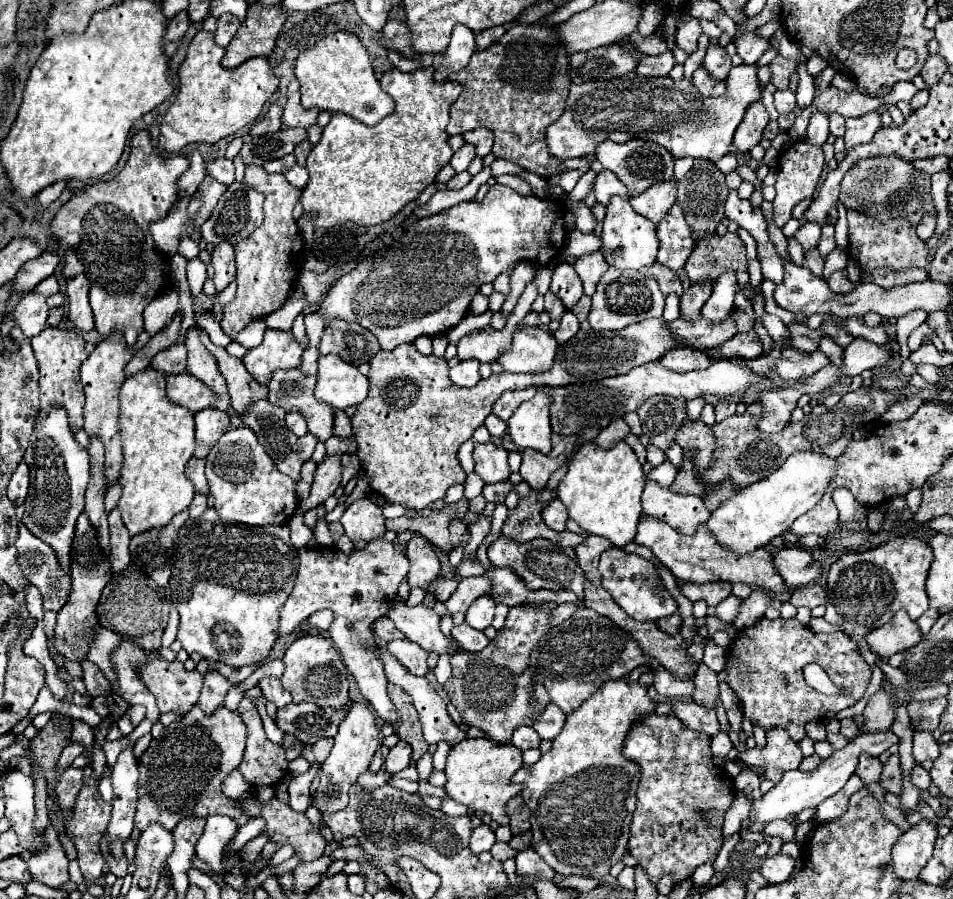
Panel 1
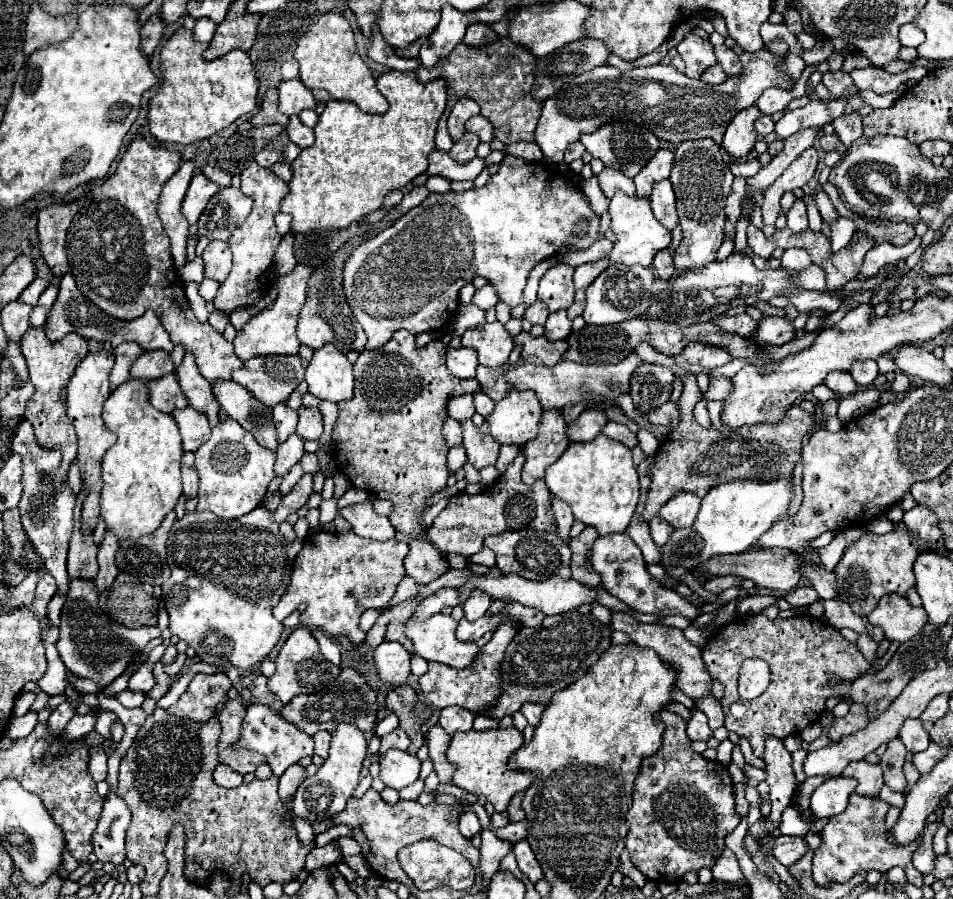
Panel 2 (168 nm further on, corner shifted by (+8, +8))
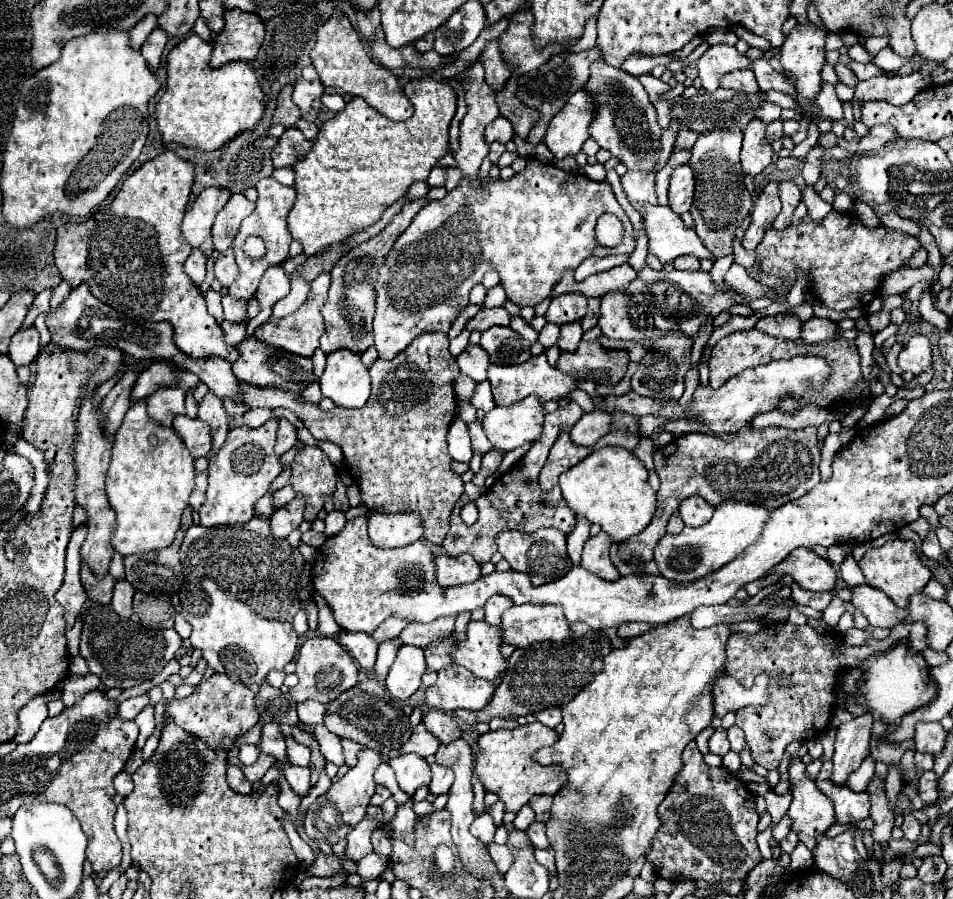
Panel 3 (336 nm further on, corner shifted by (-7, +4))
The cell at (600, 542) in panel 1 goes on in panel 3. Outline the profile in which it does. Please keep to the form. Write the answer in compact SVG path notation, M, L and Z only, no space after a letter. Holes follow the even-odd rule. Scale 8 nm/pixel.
M601 531L597 537L591 537L583 549L583 559L581 567L587 569L589 573L605 579L605 581L617 581L621 575L615 569L615 565L609 559L609 549L611 549L611 537Z

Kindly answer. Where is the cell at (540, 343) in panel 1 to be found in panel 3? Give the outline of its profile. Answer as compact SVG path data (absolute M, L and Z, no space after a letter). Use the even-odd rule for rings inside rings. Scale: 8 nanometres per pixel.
M581 341L579 349L573 353L563 351L557 359L557 369L563 373L571 373L575 377L589 375L591 371L609 373L607 381L599 383L617 383L623 379L629 365L627 351L607 351L599 345L599 341Z

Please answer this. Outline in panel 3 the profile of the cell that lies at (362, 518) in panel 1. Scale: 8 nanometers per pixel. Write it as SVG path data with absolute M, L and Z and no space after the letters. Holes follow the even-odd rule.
M371 513L369 515L369 539L377 547L393 549L415 543L423 537L421 521L415 513Z

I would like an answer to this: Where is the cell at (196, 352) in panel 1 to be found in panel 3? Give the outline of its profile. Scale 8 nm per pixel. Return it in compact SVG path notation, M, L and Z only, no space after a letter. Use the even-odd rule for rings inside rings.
M207 391L207 395L203 397L201 405L199 405L199 419L203 419L205 423L211 425L213 429L213 451L209 453L209 457L225 443L227 431L229 431L229 415L223 407L223 401L219 401L219 397L213 395L213 391Z

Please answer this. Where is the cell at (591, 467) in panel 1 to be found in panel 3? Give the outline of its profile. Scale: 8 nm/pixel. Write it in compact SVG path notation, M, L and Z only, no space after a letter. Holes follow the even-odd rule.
M623 447L595 449L581 463L561 473L559 487L567 505L577 515L601 525L615 543L623 543L643 531L655 515L655 491L647 483L647 469L631 451Z

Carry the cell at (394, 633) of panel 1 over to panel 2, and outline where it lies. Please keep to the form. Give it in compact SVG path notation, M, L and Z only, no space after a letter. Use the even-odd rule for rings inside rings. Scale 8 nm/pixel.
M390 623L388 625L388 631L386 631L386 639L388 641L398 641L398 643L402 643L412 655L414 655L414 645L412 645L412 641L406 637L406 633L404 633L404 623Z

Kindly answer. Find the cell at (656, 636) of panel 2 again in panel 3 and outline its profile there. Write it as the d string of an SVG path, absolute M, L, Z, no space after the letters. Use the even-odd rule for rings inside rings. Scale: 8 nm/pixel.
M721 675L711 691L717 717L723 717L727 711L737 711L747 705L765 705L769 701L769 685L765 685L765 681L755 683L753 689L743 689L733 677Z

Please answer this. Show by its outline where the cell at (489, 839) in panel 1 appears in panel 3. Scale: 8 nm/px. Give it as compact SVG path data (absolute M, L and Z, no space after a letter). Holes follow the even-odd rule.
M483 813L479 817L475 817L475 821L471 823L471 835L475 835L479 841L483 841L485 845L489 845L493 841L495 835L495 823L491 819L489 813Z

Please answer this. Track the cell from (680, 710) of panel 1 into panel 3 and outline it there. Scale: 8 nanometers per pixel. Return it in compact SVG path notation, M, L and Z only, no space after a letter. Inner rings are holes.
M717 727L715 733L709 739L709 751L715 755L725 755L729 751L729 741L727 741L727 733L723 727Z

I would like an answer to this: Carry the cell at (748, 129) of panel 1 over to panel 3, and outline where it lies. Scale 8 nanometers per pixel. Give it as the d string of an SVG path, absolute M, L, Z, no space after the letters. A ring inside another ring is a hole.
M751 119L747 129L743 131L743 149L741 149L741 165L747 175L761 173L773 157L771 143L765 135L767 125L759 119Z

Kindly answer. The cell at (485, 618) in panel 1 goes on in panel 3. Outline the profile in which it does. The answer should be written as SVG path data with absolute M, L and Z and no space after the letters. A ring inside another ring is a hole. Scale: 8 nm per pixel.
M493 595L487 603L485 603L485 621L489 625L499 625L501 621L501 613L505 609L511 607L511 599L503 597L503 595Z

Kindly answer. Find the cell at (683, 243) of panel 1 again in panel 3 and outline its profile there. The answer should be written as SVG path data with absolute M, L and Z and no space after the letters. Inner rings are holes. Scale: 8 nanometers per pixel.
M679 165L671 175L669 207L679 215L687 213L693 203L693 189L695 189L693 171L687 165Z

